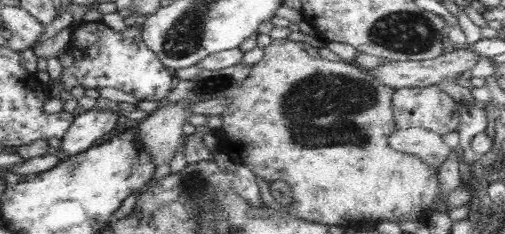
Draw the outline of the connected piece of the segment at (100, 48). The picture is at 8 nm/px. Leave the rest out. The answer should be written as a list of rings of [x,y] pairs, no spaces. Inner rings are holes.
[[[81,21],[73,28],[70,40],[70,52],[73,54],[73,65],[62,70],[58,83],[50,87],[50,96],[59,96],[65,90],[70,91],[75,86],[83,88],[115,88],[118,92],[129,92],[136,96],[137,100],[161,100],[172,90],[176,80],[174,75],[162,64],[159,57],[145,44],[142,39],[143,28],[137,26],[129,27],[126,31],[116,32],[113,28],[106,26],[104,22]]]

